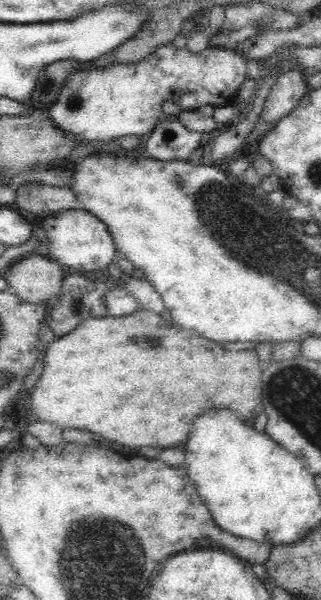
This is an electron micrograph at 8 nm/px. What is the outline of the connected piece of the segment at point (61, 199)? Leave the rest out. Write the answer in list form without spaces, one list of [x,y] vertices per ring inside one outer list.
[[[31,183],[17,192],[17,206],[38,216],[48,216],[60,210],[83,209],[71,187]]]

